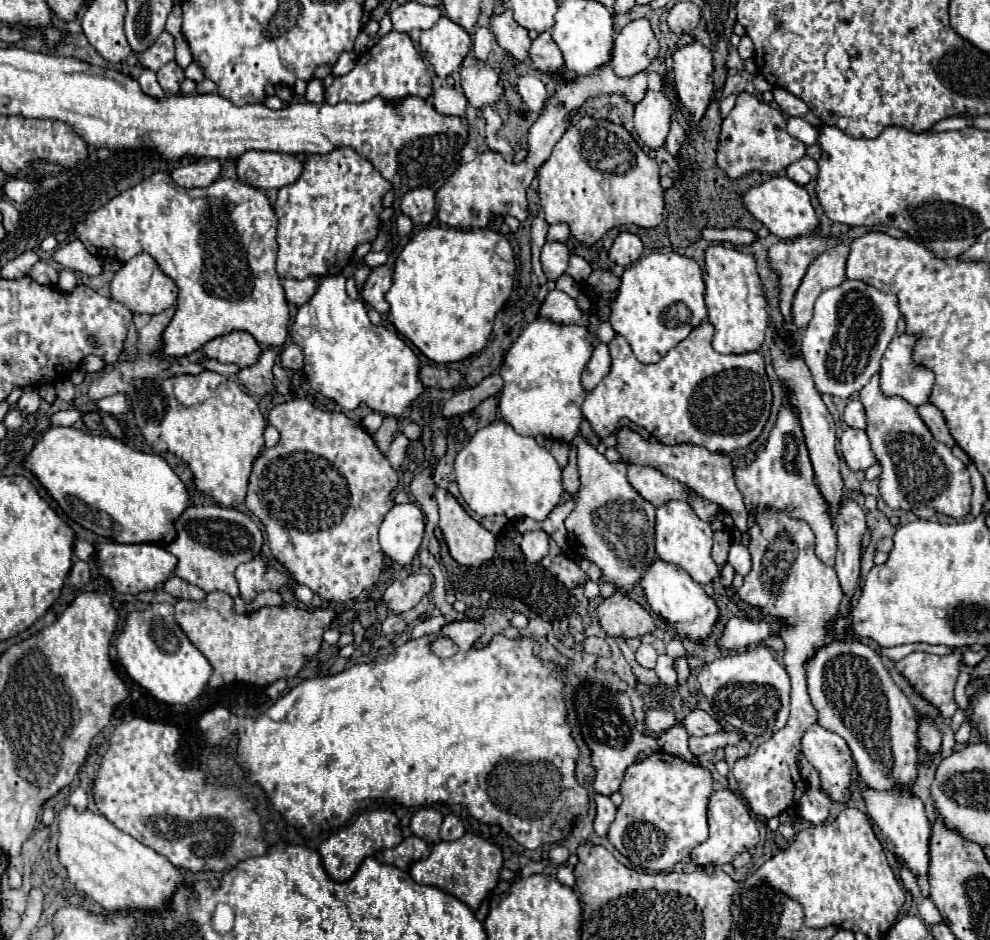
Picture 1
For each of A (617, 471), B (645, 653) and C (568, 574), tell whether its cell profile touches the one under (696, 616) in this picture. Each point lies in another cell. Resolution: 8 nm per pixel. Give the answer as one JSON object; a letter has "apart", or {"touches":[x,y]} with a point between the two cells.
{"A":{"touches":[647,570]},"B":"apart","C":"apart"}

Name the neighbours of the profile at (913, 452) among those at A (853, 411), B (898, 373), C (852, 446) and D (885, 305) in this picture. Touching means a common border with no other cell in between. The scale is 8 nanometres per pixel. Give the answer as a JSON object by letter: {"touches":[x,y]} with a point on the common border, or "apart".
{"A":{"touches":[864,410]},"B":{"touches":[894,394]},"C":{"touches":[870,445]},"D":{"touches":[867,383]}}

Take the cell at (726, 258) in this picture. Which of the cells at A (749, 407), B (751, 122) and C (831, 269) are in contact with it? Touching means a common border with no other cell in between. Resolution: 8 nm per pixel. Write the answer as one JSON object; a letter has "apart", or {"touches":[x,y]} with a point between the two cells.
{"A":{"touches":[722,352]},"B":"apart","C":"apart"}

